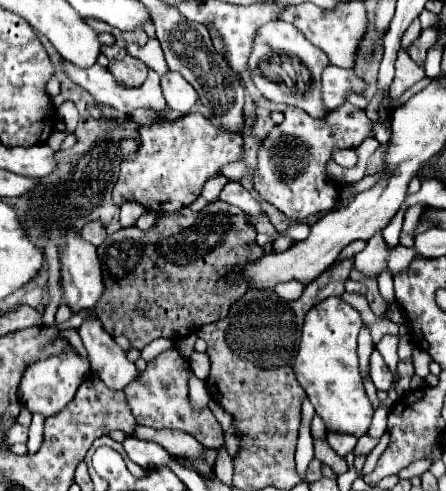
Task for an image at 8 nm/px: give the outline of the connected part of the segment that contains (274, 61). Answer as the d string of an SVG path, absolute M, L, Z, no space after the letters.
M280 19L260 27L260 33L256 33L256 41L248 59L250 77L266 99L300 107L312 117L324 117L328 113L320 99L320 75L326 65L326 53L312 45L294 25L288 25Z

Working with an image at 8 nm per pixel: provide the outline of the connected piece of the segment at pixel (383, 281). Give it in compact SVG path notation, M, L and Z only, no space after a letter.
M384 273L380 279L378 279L378 289L380 289L380 295L384 297L388 309L392 307L394 303L394 285L392 285L392 277L390 273Z

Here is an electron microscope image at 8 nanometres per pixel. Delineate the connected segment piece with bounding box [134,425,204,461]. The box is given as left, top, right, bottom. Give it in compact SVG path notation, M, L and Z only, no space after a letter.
M136 425L136 433L134 437L140 437L144 441L154 441L158 445L162 445L170 455L174 457L190 457L200 461L200 457L204 457L204 445L200 441L196 441L194 437L190 437L184 431L172 431L172 429L150 429L150 427L142 427Z

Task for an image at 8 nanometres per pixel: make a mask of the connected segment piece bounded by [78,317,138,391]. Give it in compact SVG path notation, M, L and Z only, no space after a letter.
M86 317L78 331L88 351L92 371L110 389L116 389L116 391L124 389L128 383L132 383L138 377L136 365L128 361L124 349L116 345L116 341L106 333L106 329L100 325L100 319Z

